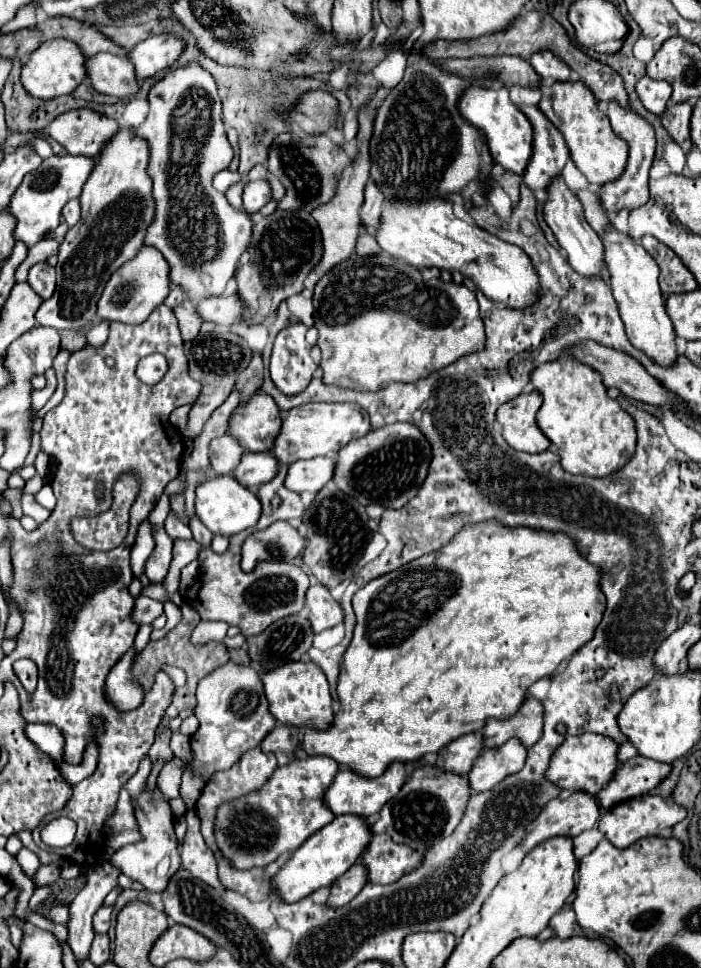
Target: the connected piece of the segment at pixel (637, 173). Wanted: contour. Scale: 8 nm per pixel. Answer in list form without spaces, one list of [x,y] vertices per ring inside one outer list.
[[[615,101],[609,103],[609,119],[611,119],[611,127],[613,127],[615,135],[625,139],[627,145],[629,145],[629,161],[627,161],[627,167],[621,173],[621,177],[615,179],[615,181],[603,183],[597,191],[597,195],[599,195],[599,201],[601,201],[601,205],[607,213],[619,213],[621,209],[633,211],[633,209],[643,207],[649,201],[647,179],[649,179],[649,169],[653,165],[653,157],[655,157],[655,131],[635,111],[623,109]]]

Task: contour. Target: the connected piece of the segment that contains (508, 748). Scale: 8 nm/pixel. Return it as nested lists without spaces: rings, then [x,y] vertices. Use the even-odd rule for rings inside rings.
[[[507,741],[505,745],[497,749],[483,751],[471,765],[471,771],[467,773],[467,781],[473,793],[483,793],[493,789],[503,777],[517,773],[521,765],[525,763],[527,749],[517,741]]]

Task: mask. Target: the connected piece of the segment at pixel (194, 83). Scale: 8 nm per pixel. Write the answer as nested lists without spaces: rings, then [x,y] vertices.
[[[191,61],[181,69],[169,71],[161,81],[157,81],[149,91],[149,115],[135,129],[143,139],[149,141],[149,175],[153,179],[153,197],[157,201],[157,217],[145,235],[145,245],[157,247],[167,259],[171,273],[169,279],[173,285],[183,287],[185,295],[193,301],[199,297],[221,295],[225,291],[227,281],[235,273],[235,265],[239,257],[249,249],[249,241],[253,237],[253,219],[243,207],[235,209],[223,193],[213,189],[211,177],[227,169],[233,159],[233,149],[223,133],[221,125],[221,99],[217,95],[215,81],[201,63]]]

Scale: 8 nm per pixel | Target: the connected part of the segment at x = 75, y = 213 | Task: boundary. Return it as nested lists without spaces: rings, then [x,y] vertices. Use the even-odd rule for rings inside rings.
[[[71,199],[67,205],[65,205],[65,211],[63,211],[63,217],[67,221],[69,227],[77,225],[79,219],[81,219],[81,213],[79,213],[79,201],[77,199]]]

